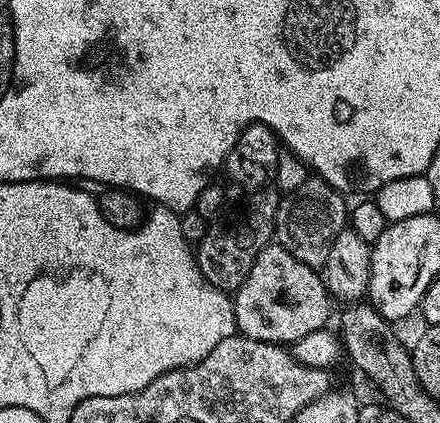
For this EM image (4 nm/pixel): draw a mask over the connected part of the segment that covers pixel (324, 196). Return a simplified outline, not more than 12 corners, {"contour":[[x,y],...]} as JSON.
{"contour":[[318,178],[286,193],[274,239],[319,270],[349,224],[344,193]]}

